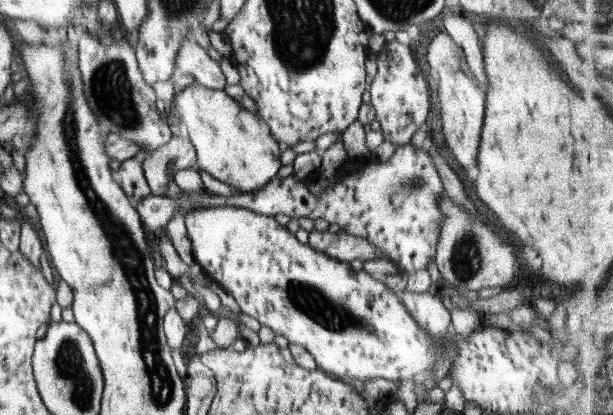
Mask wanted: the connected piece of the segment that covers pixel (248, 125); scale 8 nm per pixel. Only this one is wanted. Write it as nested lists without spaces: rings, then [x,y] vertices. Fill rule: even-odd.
[[[187,80],[184,89],[175,95],[173,105],[183,131],[194,144],[196,168],[210,173],[218,181],[243,193],[255,192],[261,190],[282,167],[278,142],[268,125],[224,90],[208,89]]]

